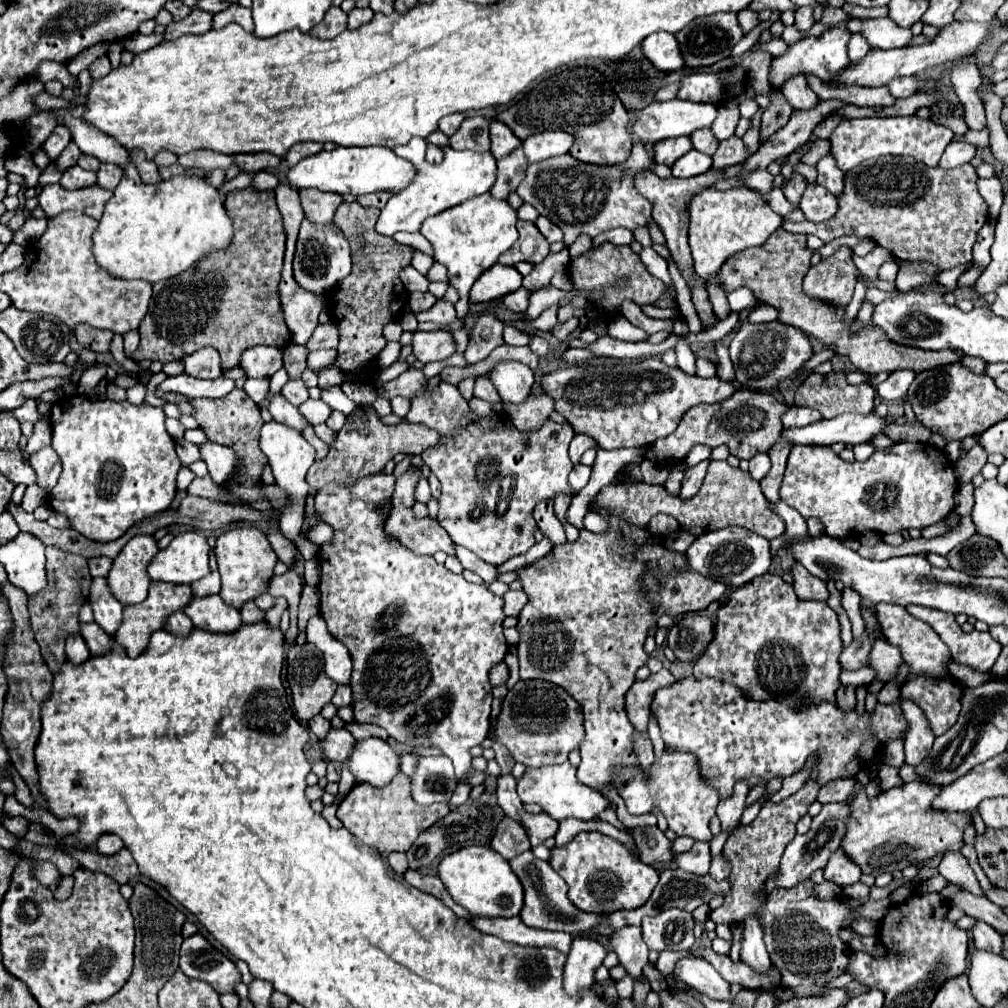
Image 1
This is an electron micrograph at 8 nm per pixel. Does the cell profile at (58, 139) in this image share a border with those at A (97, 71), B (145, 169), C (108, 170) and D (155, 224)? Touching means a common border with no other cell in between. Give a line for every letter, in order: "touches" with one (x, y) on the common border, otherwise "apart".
A: apart
B: apart
C: apart
D: touches (68, 130)

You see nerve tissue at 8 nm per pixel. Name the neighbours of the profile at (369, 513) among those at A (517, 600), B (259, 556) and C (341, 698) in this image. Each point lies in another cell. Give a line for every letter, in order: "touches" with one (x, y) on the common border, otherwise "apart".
A: touches (503, 608)
B: apart
C: touches (351, 695)

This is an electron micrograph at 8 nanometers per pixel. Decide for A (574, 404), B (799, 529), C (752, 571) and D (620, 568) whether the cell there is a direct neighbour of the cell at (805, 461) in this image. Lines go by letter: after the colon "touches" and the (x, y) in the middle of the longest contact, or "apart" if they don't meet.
A: apart
B: touches (793, 508)
C: apart
D: apart

